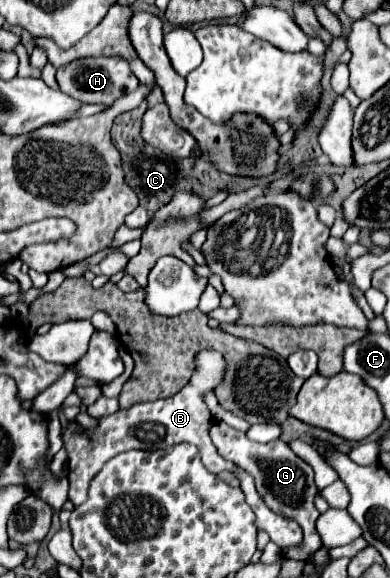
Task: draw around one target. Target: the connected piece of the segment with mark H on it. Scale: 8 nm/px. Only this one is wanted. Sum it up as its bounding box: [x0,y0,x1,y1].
[58,56,138,106]

